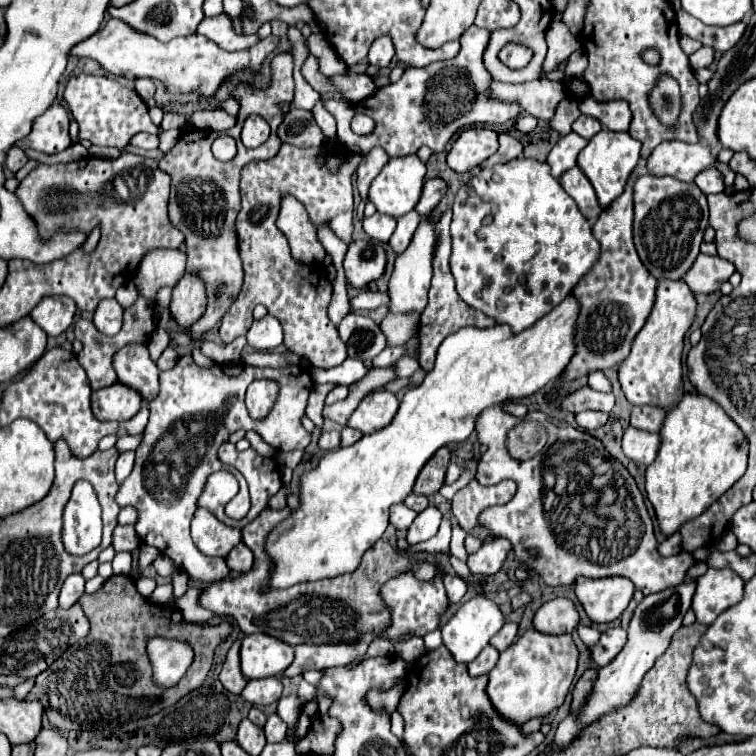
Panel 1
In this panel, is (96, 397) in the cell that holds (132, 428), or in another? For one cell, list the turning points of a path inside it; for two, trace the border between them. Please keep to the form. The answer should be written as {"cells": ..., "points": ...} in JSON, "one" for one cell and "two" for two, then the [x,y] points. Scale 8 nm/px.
{"cells":"two","points":[[121,424],[133,418],[133,416],[135,416],[135,414],[137,414],[137,412],[139,412],[139,410],[141,409],[143,402]]}

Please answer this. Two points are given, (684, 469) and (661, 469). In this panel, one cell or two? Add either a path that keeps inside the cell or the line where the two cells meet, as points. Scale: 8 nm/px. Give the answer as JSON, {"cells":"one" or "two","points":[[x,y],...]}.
{"cells":"one","points":[[673,476]]}

